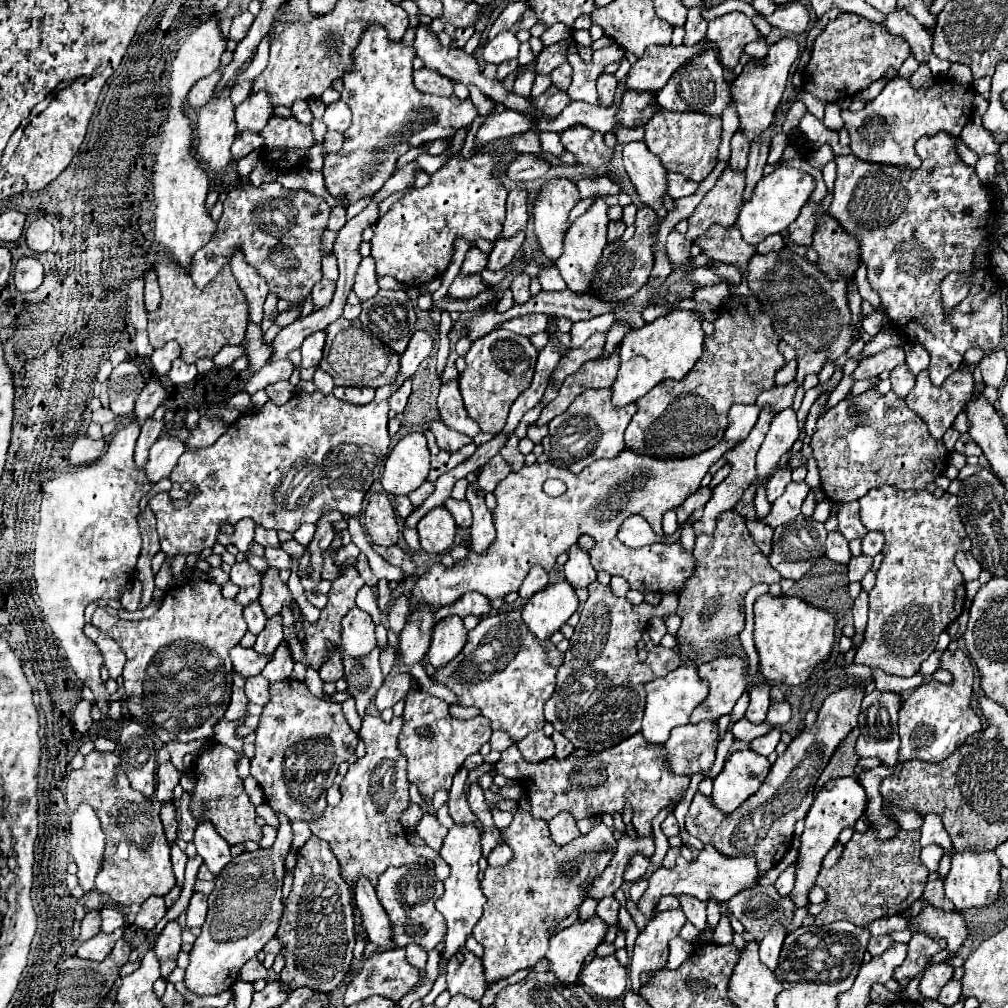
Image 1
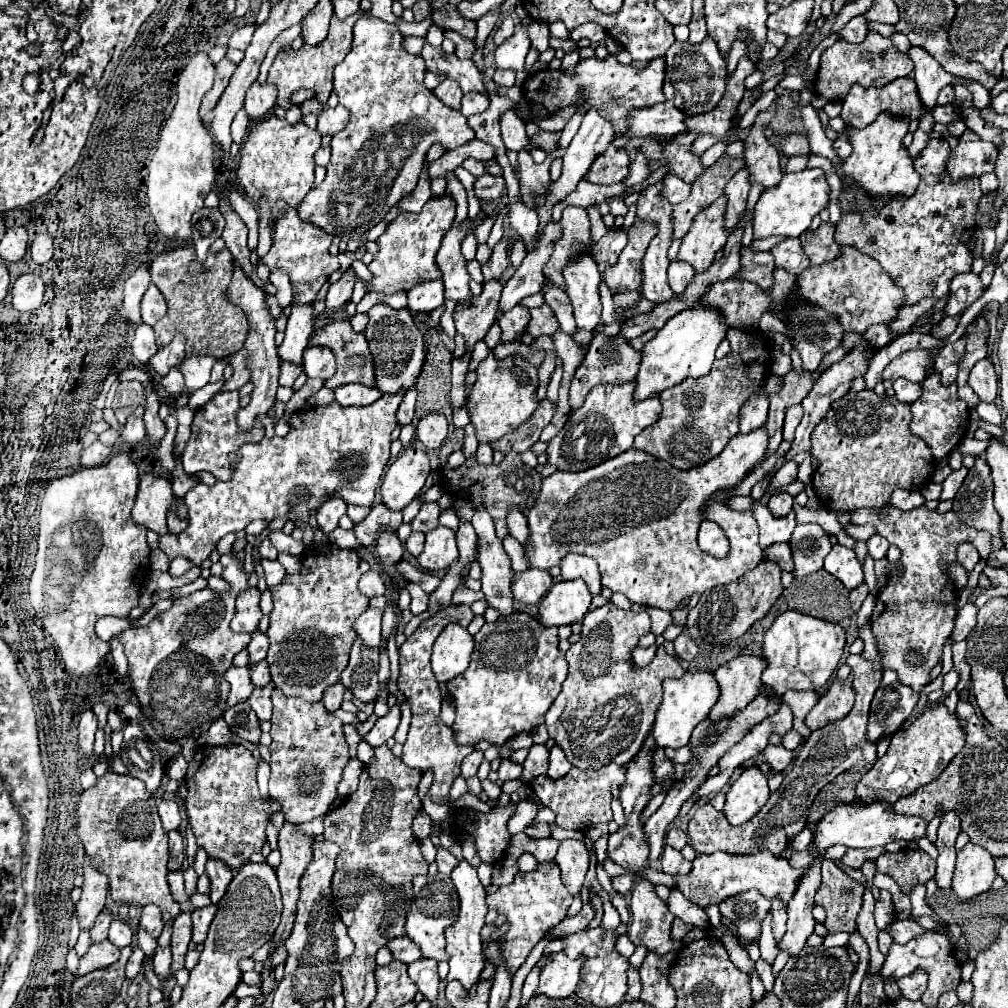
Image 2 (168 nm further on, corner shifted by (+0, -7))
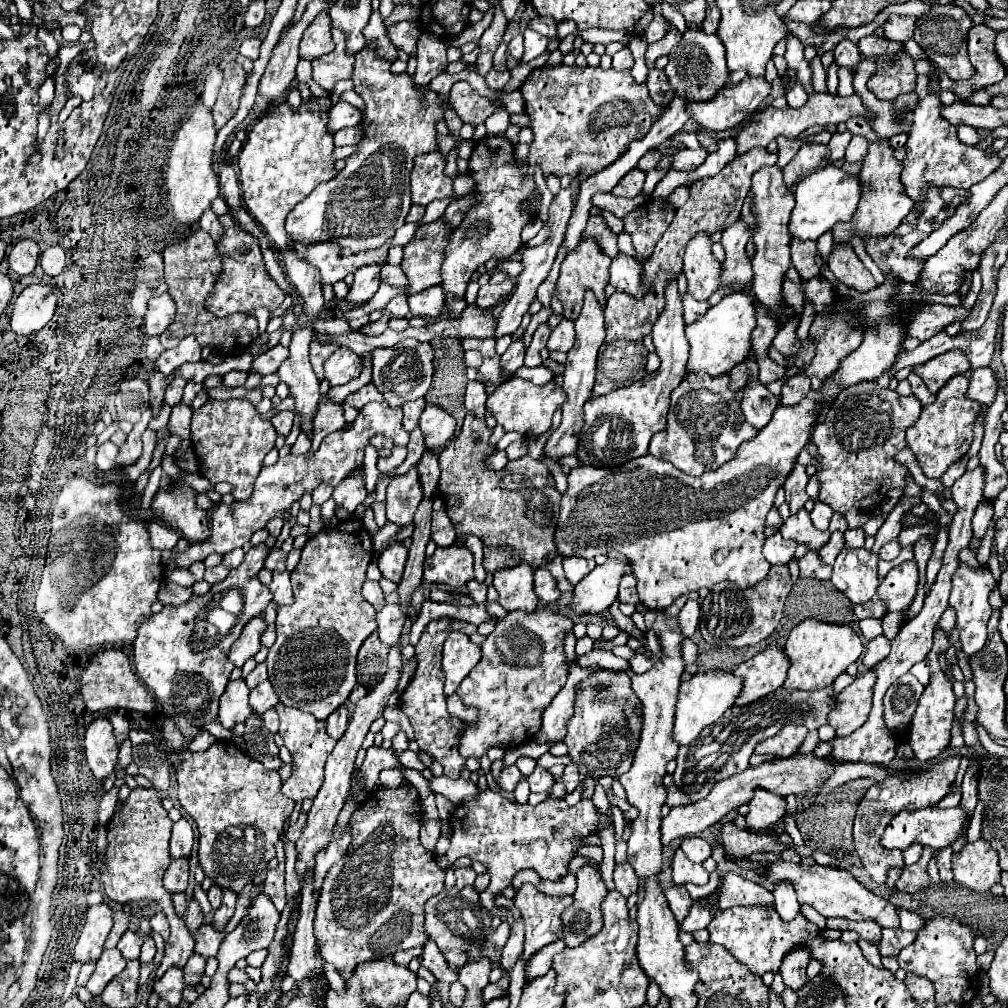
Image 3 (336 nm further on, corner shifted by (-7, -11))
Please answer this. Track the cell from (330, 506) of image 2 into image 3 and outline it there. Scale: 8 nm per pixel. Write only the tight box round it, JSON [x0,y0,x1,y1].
[332,474,368,514]

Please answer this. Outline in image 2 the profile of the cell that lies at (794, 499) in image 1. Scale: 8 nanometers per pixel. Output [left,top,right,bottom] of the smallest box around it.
[751,500,797,548]

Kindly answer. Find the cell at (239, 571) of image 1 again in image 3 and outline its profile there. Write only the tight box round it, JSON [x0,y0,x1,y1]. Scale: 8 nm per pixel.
[228,616,266,668]

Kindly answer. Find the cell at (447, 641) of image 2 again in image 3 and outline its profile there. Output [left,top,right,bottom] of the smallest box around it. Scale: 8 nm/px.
[442,632,480,696]

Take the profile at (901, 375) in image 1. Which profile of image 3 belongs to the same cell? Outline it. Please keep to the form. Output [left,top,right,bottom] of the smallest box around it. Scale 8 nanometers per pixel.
[908,374,936,406]

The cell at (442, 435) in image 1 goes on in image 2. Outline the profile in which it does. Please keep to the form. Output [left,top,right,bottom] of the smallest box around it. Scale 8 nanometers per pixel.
[417,414,447,450]

